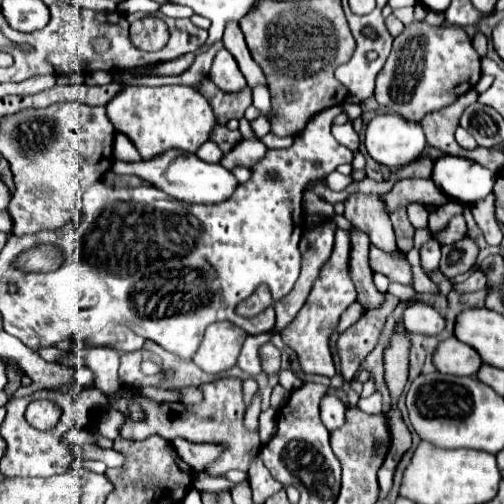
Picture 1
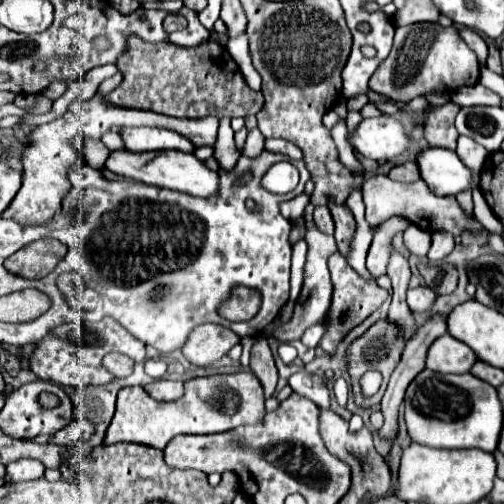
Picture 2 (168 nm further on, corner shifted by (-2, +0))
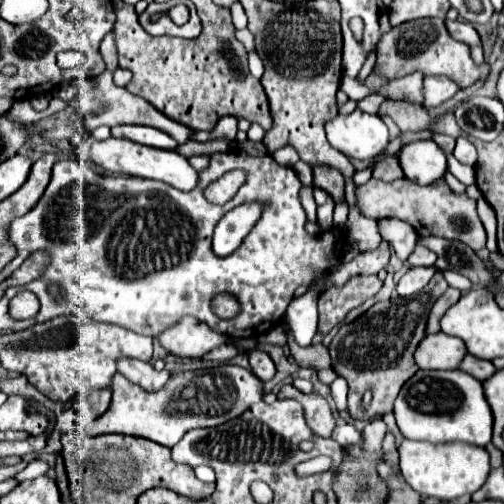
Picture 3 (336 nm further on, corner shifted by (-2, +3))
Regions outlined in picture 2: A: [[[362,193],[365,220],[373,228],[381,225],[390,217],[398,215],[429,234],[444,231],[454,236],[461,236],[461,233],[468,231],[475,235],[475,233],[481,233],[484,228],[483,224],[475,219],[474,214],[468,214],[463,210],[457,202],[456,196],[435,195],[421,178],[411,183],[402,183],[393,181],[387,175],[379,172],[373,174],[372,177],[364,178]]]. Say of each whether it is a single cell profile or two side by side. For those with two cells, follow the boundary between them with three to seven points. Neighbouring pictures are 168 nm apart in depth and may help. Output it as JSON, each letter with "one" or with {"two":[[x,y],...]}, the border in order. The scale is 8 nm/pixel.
{"A":"one"}

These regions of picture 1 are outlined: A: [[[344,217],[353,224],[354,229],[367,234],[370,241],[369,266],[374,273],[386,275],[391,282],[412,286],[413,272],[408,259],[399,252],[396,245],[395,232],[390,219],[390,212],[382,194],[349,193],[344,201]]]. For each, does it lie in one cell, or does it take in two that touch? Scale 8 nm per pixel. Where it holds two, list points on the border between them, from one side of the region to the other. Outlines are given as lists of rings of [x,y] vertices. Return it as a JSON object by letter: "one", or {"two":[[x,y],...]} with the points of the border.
{"A":{"two":[[370,244],[372,243],[386,251],[399,252]]}}

